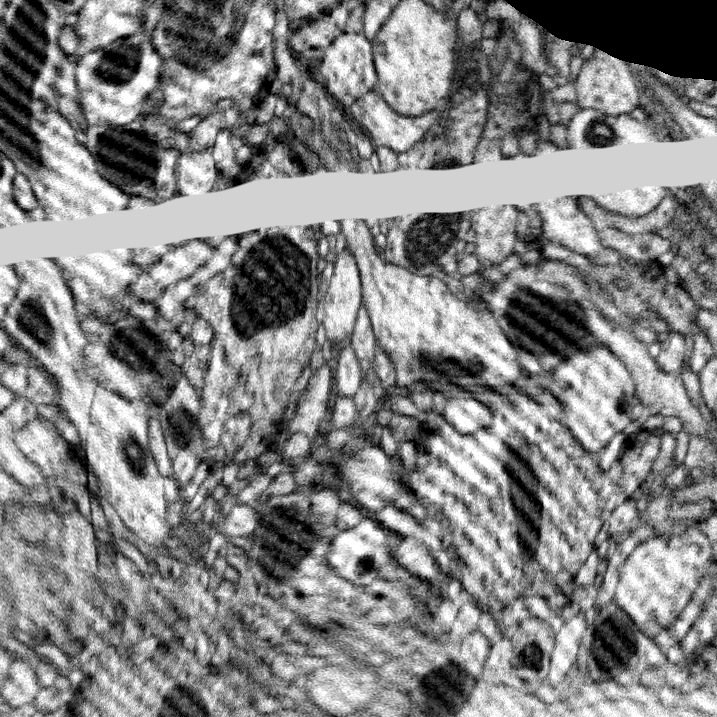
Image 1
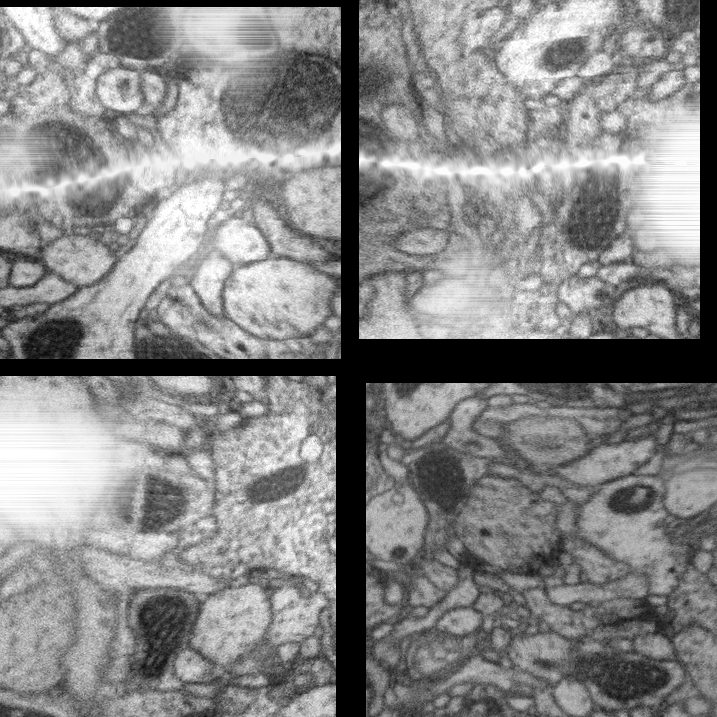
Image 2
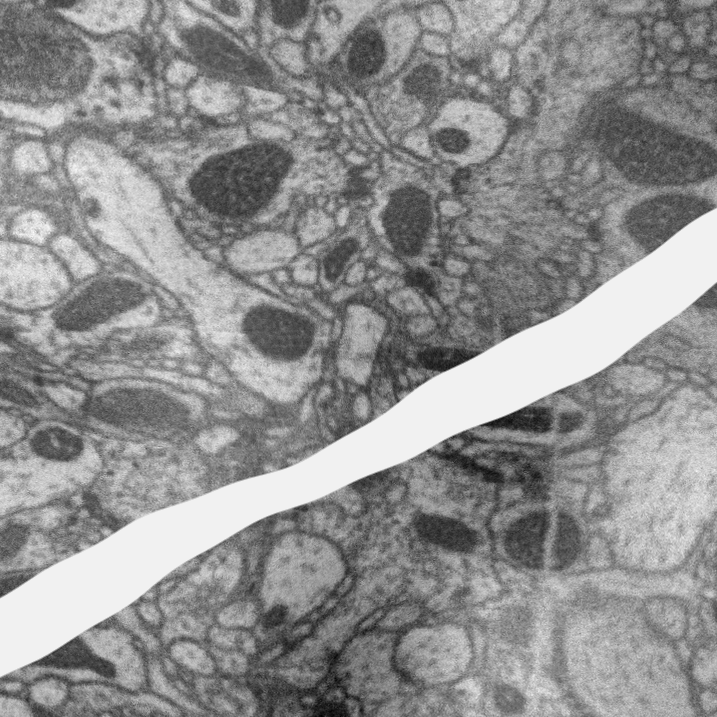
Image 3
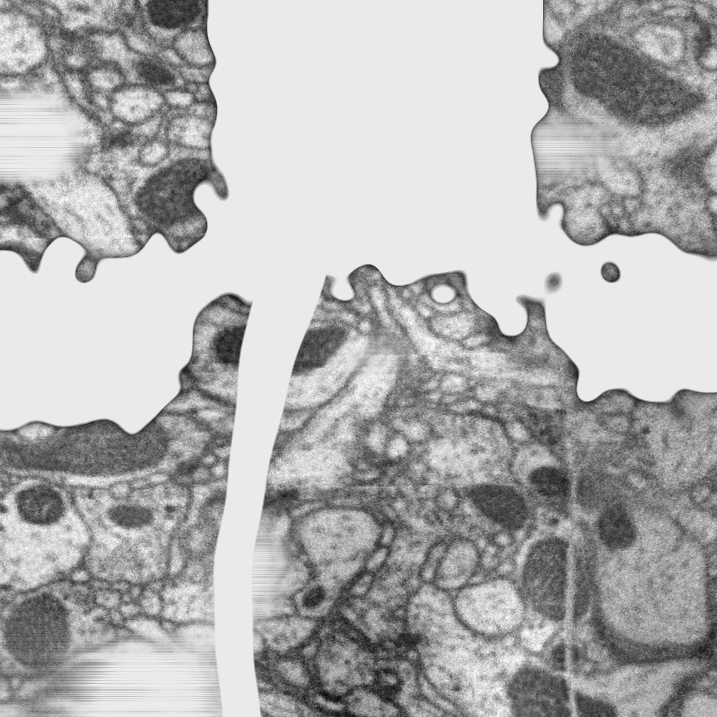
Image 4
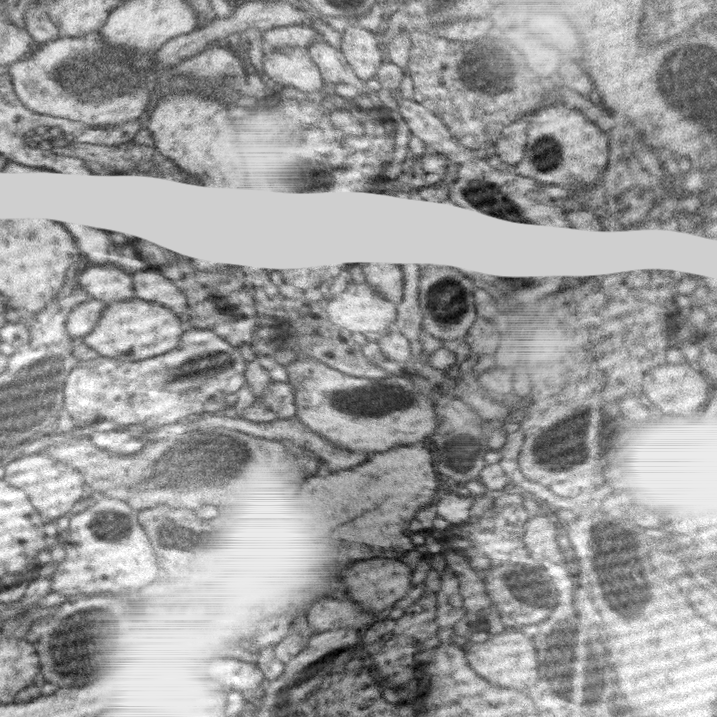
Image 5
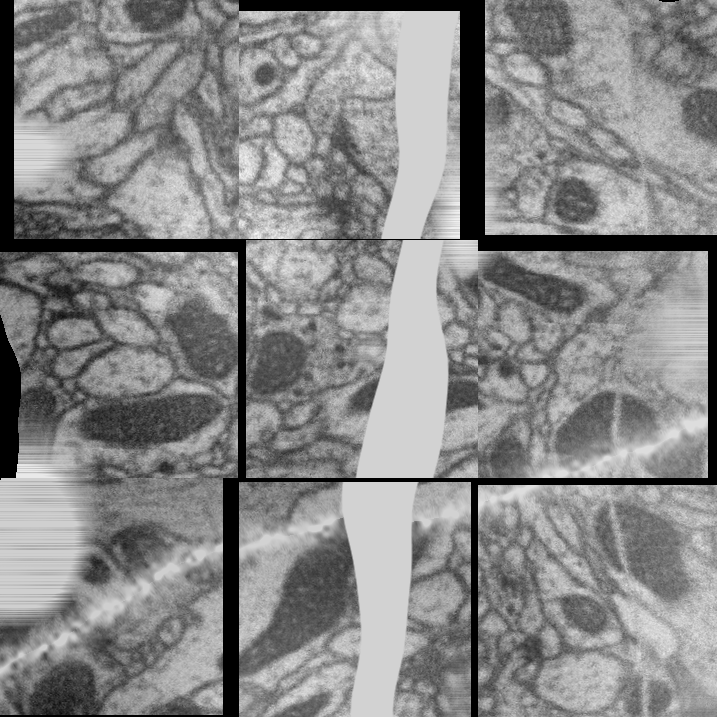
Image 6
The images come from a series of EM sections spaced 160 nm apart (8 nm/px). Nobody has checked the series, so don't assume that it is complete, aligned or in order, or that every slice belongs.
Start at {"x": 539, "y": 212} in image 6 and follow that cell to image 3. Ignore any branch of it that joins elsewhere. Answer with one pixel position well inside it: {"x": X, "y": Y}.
{"x": 414, "y": 139}

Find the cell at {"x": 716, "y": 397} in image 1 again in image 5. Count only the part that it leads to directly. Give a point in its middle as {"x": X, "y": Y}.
{"x": 236, "y": 677}

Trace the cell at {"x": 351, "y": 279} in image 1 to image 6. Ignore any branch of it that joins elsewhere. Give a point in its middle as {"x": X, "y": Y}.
{"x": 369, "y": 309}

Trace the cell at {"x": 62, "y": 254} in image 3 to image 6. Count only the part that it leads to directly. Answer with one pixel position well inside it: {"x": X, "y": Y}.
{"x": 123, "y": 326}

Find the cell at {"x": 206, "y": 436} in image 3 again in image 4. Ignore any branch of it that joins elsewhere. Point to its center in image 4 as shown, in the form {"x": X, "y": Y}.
{"x": 193, "y": 596}

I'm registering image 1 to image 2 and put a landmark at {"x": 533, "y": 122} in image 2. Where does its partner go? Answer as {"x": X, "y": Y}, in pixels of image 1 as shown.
{"x": 194, "y": 535}

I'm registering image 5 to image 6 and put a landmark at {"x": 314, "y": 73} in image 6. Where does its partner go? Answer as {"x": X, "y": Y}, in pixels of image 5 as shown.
{"x": 393, "y": 4}

